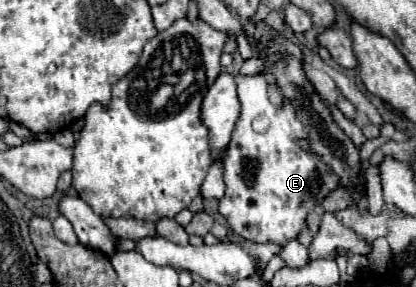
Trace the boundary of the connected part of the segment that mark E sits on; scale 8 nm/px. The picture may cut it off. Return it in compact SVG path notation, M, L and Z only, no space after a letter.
M235 75L237 93L241 101L241 117L235 125L235 131L229 141L225 167L225 197L219 201L221 215L229 221L229 227L235 229L247 241L253 243L279 243L285 245L291 239L297 239L301 227L305 225L307 213L321 203L331 191L339 187L339 179L319 157L303 153L295 143L297 137L303 137L303 125L295 117L291 105L275 107L267 97L267 85L273 77L267 75Z

